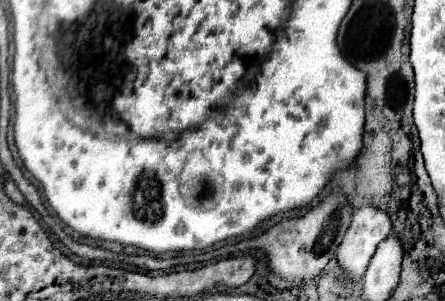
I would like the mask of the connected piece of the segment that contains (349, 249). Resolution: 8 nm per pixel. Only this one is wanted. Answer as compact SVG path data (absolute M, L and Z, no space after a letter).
M363 206L353 212L349 230L337 248L337 262L347 272L349 282L361 282L375 248L391 234L391 220L385 212Z

